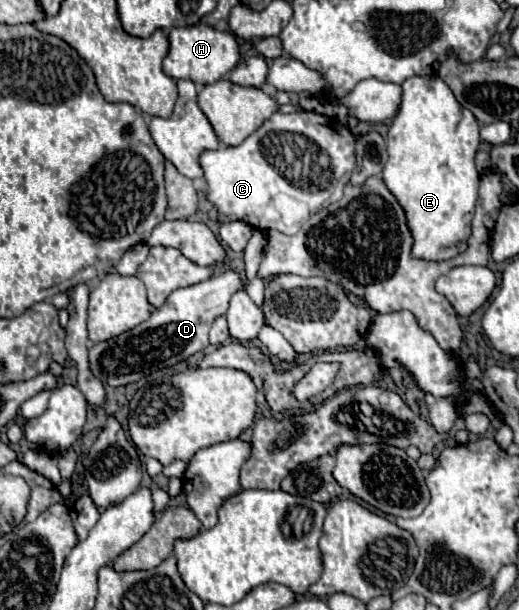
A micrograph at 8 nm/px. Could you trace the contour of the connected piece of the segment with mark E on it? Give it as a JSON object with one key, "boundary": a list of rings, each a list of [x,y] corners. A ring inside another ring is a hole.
{"boundary":[[[436,75],[410,77],[402,83],[402,89],[404,93],[400,111],[386,135],[388,163],[382,171],[382,179],[406,213],[406,223],[410,225],[410,233],[414,237],[414,245],[410,251],[412,257],[424,261],[448,261],[450,257],[464,253],[466,241],[470,239],[470,223],[474,217],[480,185],[480,175],[474,167],[474,155],[480,145],[480,125],[476,117],[456,101],[452,89]]]}

